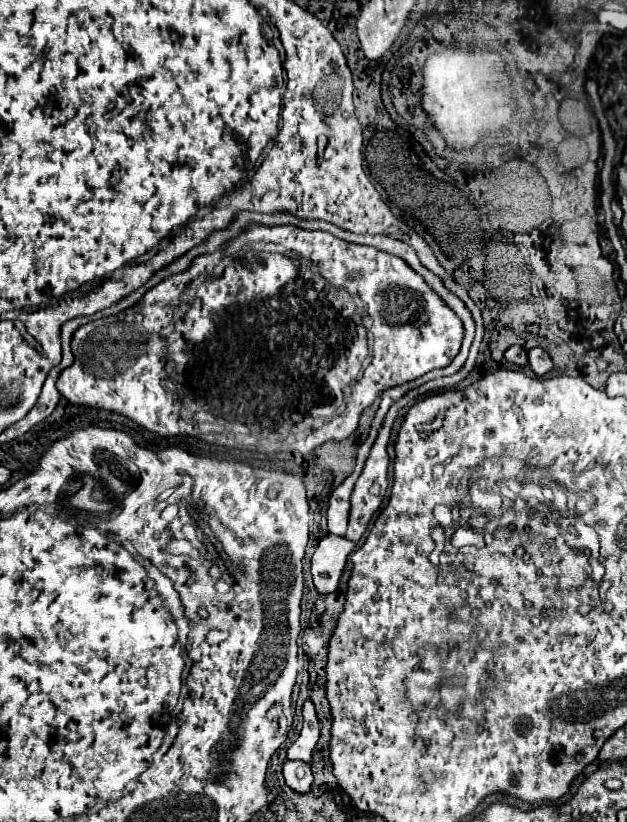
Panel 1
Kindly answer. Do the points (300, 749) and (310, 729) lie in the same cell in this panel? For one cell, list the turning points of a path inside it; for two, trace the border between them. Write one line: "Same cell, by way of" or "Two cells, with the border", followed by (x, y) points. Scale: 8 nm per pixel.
Same cell, by way of (306, 741)

